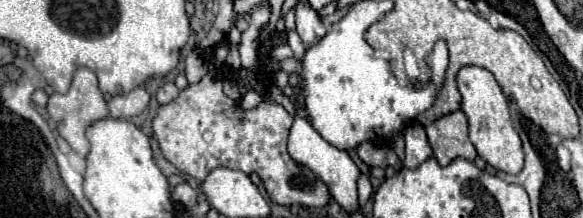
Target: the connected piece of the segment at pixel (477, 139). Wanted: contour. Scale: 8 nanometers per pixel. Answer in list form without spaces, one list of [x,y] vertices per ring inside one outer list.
[[[466,65],[458,71],[456,75],[456,83],[458,83],[458,91],[462,95],[462,103],[460,109],[466,113],[468,117],[469,138],[478,155],[492,165],[496,171],[504,171],[508,175],[516,175],[520,173],[520,169],[524,167],[524,151],[522,151],[522,141],[512,125],[510,119],[510,109],[508,109],[508,99],[502,93],[498,81],[494,79],[494,75],[482,67],[476,65]]]

